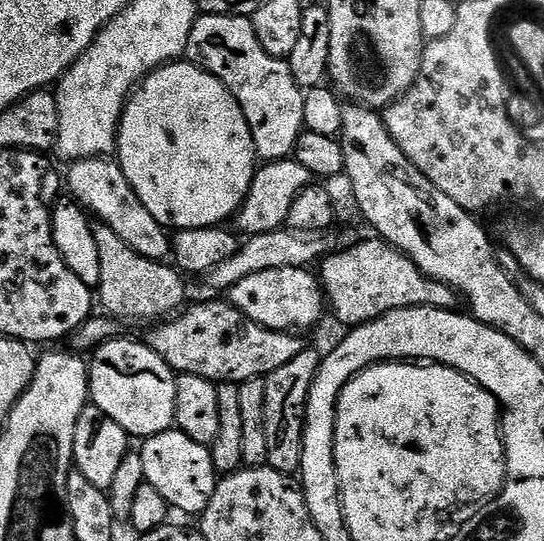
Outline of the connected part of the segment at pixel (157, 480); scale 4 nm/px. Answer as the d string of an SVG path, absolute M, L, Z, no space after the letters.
M170 429L153 435L140 444L139 454L143 461L145 482L169 502L174 512L182 511L185 515L199 517L211 505L219 476L213 464L212 450L199 441L191 441L187 433Z

